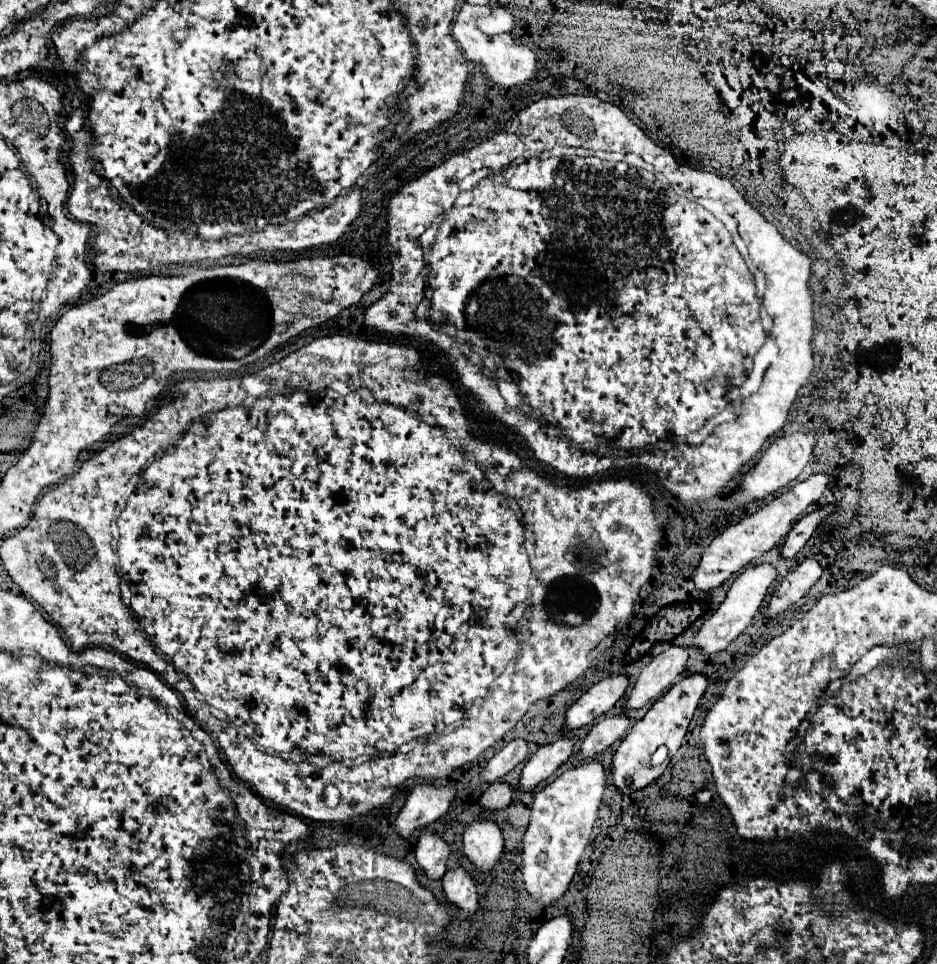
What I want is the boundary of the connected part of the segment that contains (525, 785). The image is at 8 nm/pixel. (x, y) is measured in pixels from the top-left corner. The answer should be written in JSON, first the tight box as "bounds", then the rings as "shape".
{"bounds":[520,736,574,790],"shape":[[[562,736],[552,744],[540,746],[522,770],[520,780],[522,790],[534,790],[540,782],[548,780],[572,756],[572,750],[574,750],[572,736]]]}

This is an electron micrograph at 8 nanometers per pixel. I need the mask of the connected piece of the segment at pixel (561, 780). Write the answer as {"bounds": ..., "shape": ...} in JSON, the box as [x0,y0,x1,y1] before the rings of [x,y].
{"bounds":[522,758,606,904],"shape":[[[592,758],[582,766],[570,766],[554,782],[534,794],[530,824],[522,842],[522,880],[534,900],[546,904],[560,898],[568,890],[588,844],[606,788],[606,768],[600,760]]]}

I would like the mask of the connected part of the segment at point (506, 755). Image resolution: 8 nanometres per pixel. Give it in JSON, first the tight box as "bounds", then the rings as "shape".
{"bounds":[482,738,530,784],"shape":[[[514,738],[510,740],[482,770],[482,780],[492,784],[500,780],[504,774],[508,774],[512,768],[516,768],[530,752],[530,742],[524,738]]]}

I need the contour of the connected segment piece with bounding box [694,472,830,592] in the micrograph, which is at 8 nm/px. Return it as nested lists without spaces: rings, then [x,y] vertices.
[[[816,472],[810,478],[794,484],[788,492],[776,496],[774,500],[770,500],[768,504],[764,504],[758,512],[754,512],[752,516],[742,518],[738,524],[728,526],[720,536],[716,536],[712,540],[712,544],[706,548],[706,552],[702,554],[702,560],[696,568],[694,574],[694,584],[696,588],[710,592],[714,588],[718,588],[724,580],[728,580],[732,574],[736,574],[738,570],[742,570],[744,566],[748,566],[752,560],[760,558],[764,552],[768,552],[772,546],[776,546],[790,530],[792,524],[812,506],[820,500],[820,496],[826,490],[826,484],[830,480],[828,472]]]

